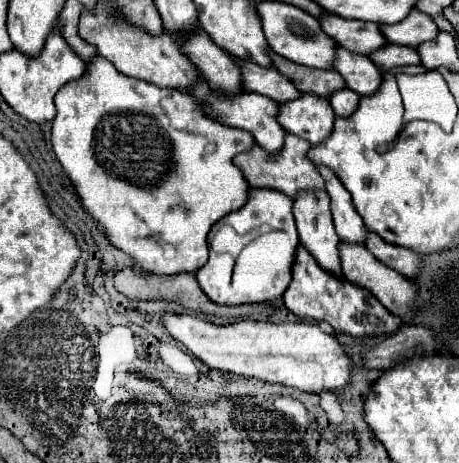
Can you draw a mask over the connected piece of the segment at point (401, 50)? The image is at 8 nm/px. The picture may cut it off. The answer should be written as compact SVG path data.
M386 45L382 51L376 51L370 55L370 59L376 63L376 67L386 73L394 67L404 65L420 65L420 55L412 47L400 47L400 45Z

